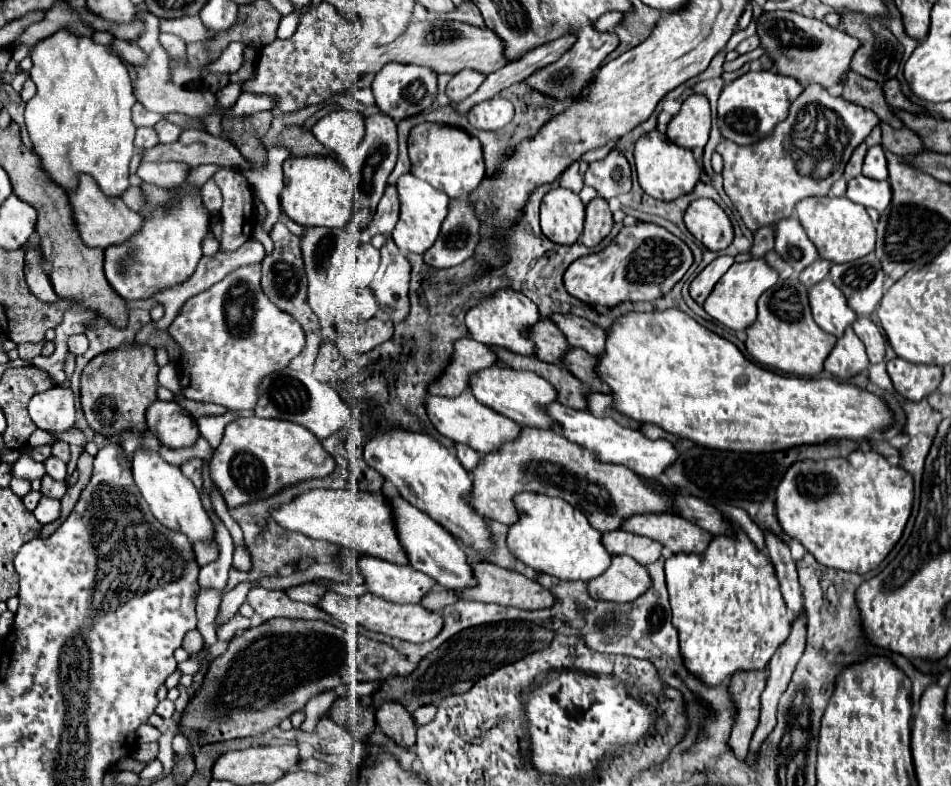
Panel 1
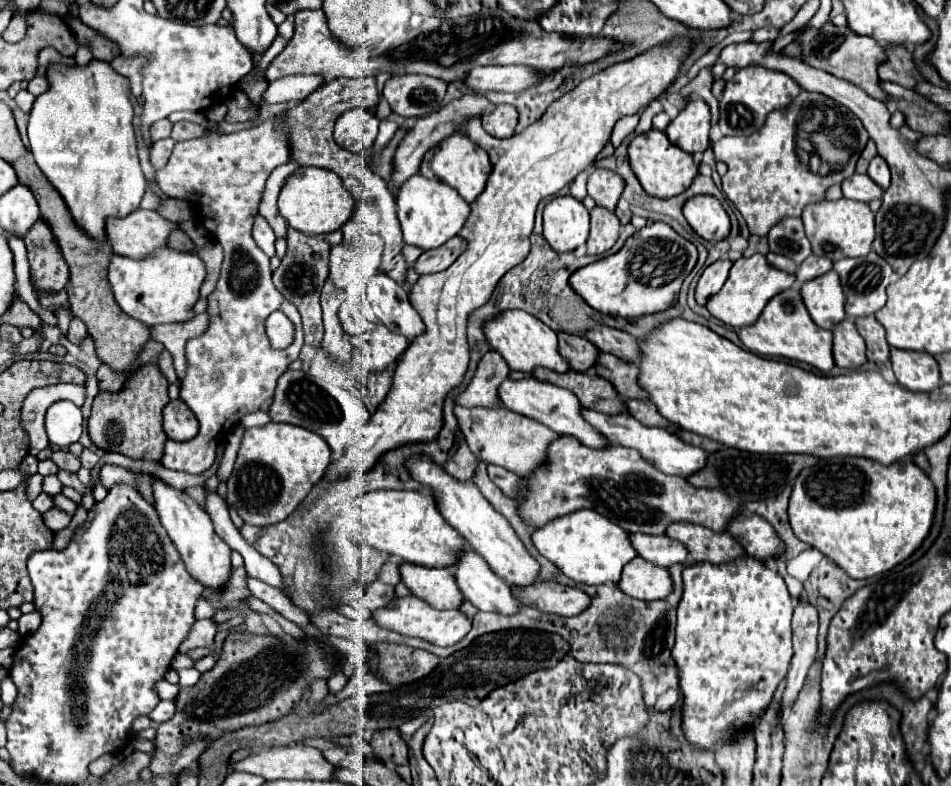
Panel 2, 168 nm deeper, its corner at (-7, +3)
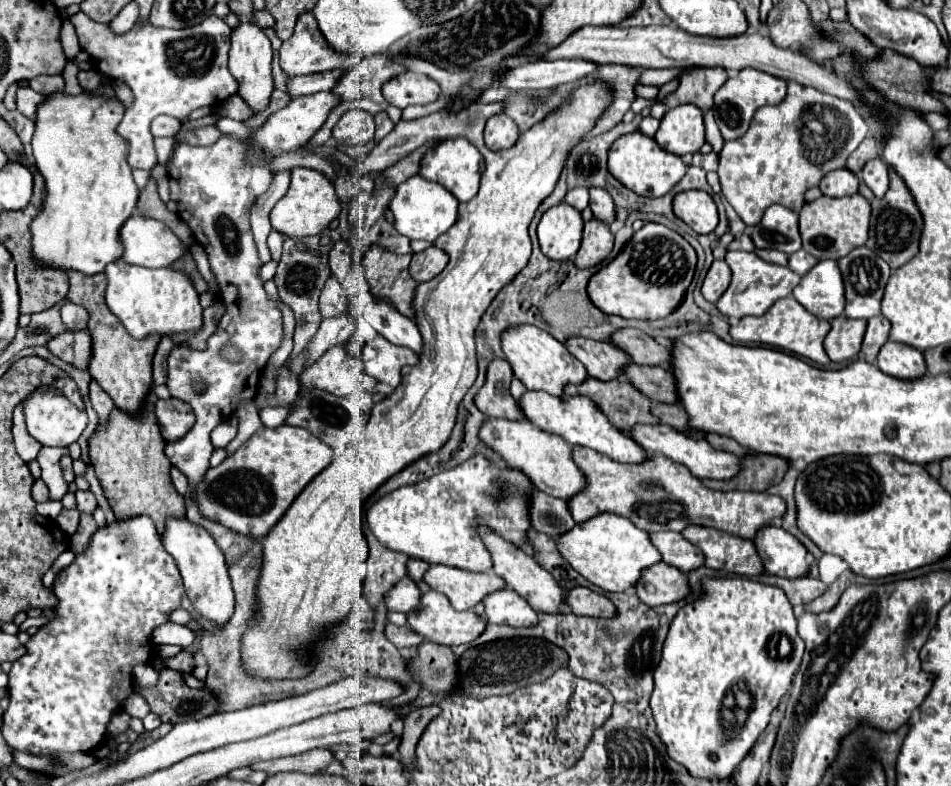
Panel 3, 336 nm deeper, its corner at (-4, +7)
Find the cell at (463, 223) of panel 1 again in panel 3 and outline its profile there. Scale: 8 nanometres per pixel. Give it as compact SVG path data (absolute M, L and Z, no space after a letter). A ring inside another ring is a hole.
M431 246L419 254L413 254L409 272L417 282L429 282L431 278L435 278L437 274L443 272L447 262L449 262L447 254L435 246Z

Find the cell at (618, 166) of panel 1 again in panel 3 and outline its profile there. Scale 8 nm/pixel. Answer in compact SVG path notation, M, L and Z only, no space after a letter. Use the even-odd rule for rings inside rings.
M591 188L589 194L591 194L589 208L591 208L593 216L605 224L611 224L615 220L615 204L613 204L613 198L609 196L609 192L603 188Z

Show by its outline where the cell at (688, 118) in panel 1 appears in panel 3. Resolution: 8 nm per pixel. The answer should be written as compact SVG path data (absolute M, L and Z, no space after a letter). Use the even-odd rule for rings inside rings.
M693 104L671 108L661 118L661 126L655 134L655 142L677 156L695 154L705 144L703 112Z

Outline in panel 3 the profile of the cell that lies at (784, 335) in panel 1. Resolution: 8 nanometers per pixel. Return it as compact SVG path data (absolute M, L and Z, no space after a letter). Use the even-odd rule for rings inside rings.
M793 296L781 298L775 302L763 316L745 316L739 320L737 326L731 328L731 338L737 344L765 344L773 346L785 352L793 352L799 356L805 356L821 366L827 366L831 360L823 350L823 340L829 334L831 324L827 320L815 318L811 312L807 312Z

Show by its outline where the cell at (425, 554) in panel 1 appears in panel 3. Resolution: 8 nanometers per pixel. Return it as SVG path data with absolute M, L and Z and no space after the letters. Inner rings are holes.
M509 588L489 594L485 600L485 616L491 624L507 624L515 628L527 628L539 624L539 614L527 604L525 598Z

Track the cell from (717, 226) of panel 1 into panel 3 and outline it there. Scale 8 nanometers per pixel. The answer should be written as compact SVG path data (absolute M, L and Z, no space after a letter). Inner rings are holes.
M703 190L679 192L673 198L673 212L679 220L683 220L687 226L691 226L697 234L713 232L719 222L717 206L715 206L713 198Z

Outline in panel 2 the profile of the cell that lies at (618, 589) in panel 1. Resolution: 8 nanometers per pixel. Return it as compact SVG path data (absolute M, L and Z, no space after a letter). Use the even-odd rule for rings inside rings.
M634 558L622 570L618 588L638 600L660 600L672 592L672 578L666 568L654 566L644 558Z

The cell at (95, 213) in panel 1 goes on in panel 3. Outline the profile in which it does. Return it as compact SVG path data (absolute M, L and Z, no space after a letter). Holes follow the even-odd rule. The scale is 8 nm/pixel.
M131 216L127 220L127 224L121 228L121 242L125 246L123 260L127 264L139 264L145 268L167 268L187 252L185 244L163 222L145 216Z

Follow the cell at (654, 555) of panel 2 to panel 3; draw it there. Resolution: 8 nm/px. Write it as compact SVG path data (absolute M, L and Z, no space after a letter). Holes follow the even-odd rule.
M679 532L651 534L651 542L661 552L663 562L679 568L681 572L691 572L703 566L703 552L687 542Z

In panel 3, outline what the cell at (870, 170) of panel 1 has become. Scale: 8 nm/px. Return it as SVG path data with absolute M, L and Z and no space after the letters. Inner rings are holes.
M873 158L863 168L863 180L875 194L875 198L883 198L889 188L889 170L881 158Z

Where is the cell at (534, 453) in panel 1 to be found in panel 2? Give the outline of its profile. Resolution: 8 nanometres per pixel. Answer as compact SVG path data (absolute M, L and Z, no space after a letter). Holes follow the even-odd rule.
M560 436L550 442L546 462L522 478L522 494L528 494L528 498L522 498L522 504L516 502L516 510L534 528L544 526L556 516L588 508L606 514L606 518L626 532L664 534L670 522L692 522L714 532L724 532L726 522L740 512L738 504L722 490L694 488L686 478L666 476L650 466L638 450L624 446L588 448L574 436Z

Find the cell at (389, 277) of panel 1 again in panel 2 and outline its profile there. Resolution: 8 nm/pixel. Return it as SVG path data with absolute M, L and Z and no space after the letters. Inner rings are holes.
M378 270L376 276L370 278L368 300L374 308L374 314L382 320L382 324L388 326L390 332L402 334L408 340L424 332L424 324L418 312L414 310L414 306L410 306L408 290L386 276L386 272Z

